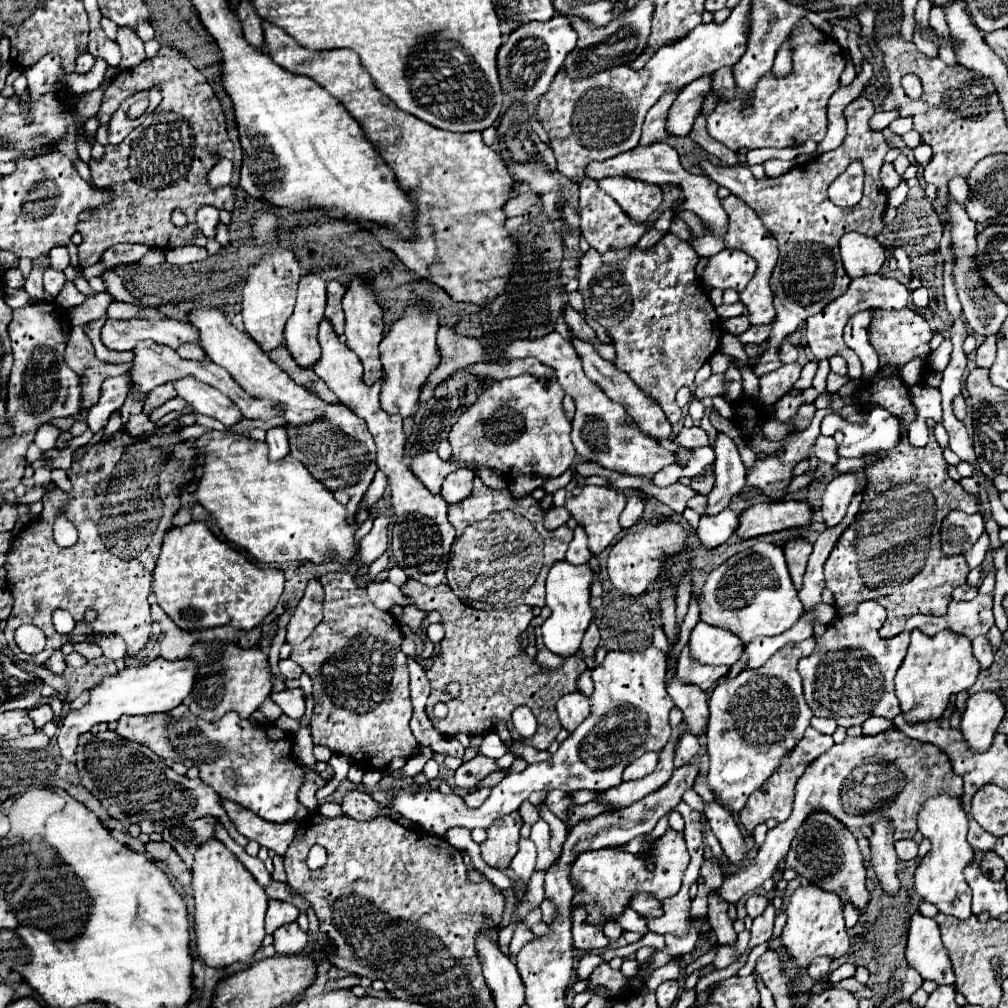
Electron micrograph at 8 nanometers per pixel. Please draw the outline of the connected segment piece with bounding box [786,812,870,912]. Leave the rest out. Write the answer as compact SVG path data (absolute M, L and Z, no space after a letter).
M816 812L802 824L786 856L786 868L794 868L800 876L804 876L820 890L838 894L842 906L854 904L858 912L866 912L870 900L870 892L866 890L866 864L858 850L856 838L834 816Z

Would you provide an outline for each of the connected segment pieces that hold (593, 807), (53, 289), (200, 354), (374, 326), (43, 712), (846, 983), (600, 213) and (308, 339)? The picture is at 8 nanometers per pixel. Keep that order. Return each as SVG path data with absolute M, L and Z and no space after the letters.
M593 800L585 805L576 805L574 812L570 816L570 822L567 824L568 831L571 830L580 820L590 819L597 815L609 811L613 808L611 804L602 804Z
M48 268L44 274L44 302L54 302L54 298L60 294L64 284L66 284L66 276L58 270Z
M182 344L176 352L186 360L204 360L206 358L204 350L198 344Z
M354 280L342 300L344 314L346 314L346 344L350 350L358 354L358 358L364 364L364 382L374 384L376 380L382 378L382 368L380 368L380 358L378 358L378 344L384 338L384 322L382 322L382 308L376 302L376 294L372 290L372 284L366 280Z
M42 706L42 708L30 710L28 714L32 714L32 720L34 720L36 728L40 728L40 726L44 726L48 720L52 720L52 710L50 710L50 706Z
M848 978L848 980L842 980L842 982L838 982L838 984L832 984L834 988L838 986L838 988L848 988L856 998L874 998L874 992L866 986L866 984L860 984L858 980L854 980L854 978Z
M584 178L580 182L580 204L578 204L578 214L580 214L580 230L582 236L588 240L592 248L598 252L608 252L612 248L628 248L632 244L638 244L638 240L648 232L652 224L648 222L634 222L622 212L622 208L612 200L606 192L598 188L596 180Z
M308 274L300 278L298 284L298 298L296 298L296 308L294 314L288 318L286 324L286 348L292 354L292 358L296 360L298 366L302 368L314 368L314 364L320 360L322 352L320 352L320 344L318 344L318 326L322 322L322 314L324 314L324 306L326 306L326 282L316 276L316 274Z

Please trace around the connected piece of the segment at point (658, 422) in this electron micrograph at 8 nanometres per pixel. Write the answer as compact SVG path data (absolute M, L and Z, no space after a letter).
M570 334L570 340L572 340L572 346L574 346L574 350L578 352L578 356L580 356L580 360L582 360L582 366L584 366L586 376L588 376L592 382L596 382L596 384L604 390L606 396L610 396L612 400L624 404L624 408L628 410L628 414L636 420L636 424L640 424L640 430L642 430L642 432L648 432L648 436L652 436L652 438L656 438L656 440L662 440L662 438L674 440L674 436L672 436L672 432L670 432L670 424L668 424L668 420L666 420L662 408L660 408L652 398L644 396L644 392L640 392L640 388L636 388L636 384L630 380L628 374L620 372L612 362L604 360L604 358L596 352L596 348L594 348L592 344L588 344L588 342L580 340L580 338L576 338L574 334Z

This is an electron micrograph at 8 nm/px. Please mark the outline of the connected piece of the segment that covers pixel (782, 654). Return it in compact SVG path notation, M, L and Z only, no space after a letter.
M808 638L798 644L786 644L778 650L764 666L756 670L742 670L734 680L722 678L710 696L710 720L708 720L708 784L714 790L716 798L732 812L740 812L752 790L760 788L772 772L778 768L780 760L802 740L804 730L810 726L812 710L804 702L802 680L796 670L800 658L810 656L816 642Z

